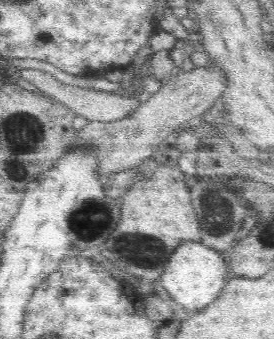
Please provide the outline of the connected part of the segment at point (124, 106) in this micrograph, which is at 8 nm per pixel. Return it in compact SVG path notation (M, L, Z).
M22 69L16 73L31 85L35 85L41 92L45 92L57 102L65 104L70 109L75 110L76 115L85 117L89 122L112 122L127 117L141 103L137 97L123 95L119 91L105 92L78 86L63 84L48 72L36 69Z

